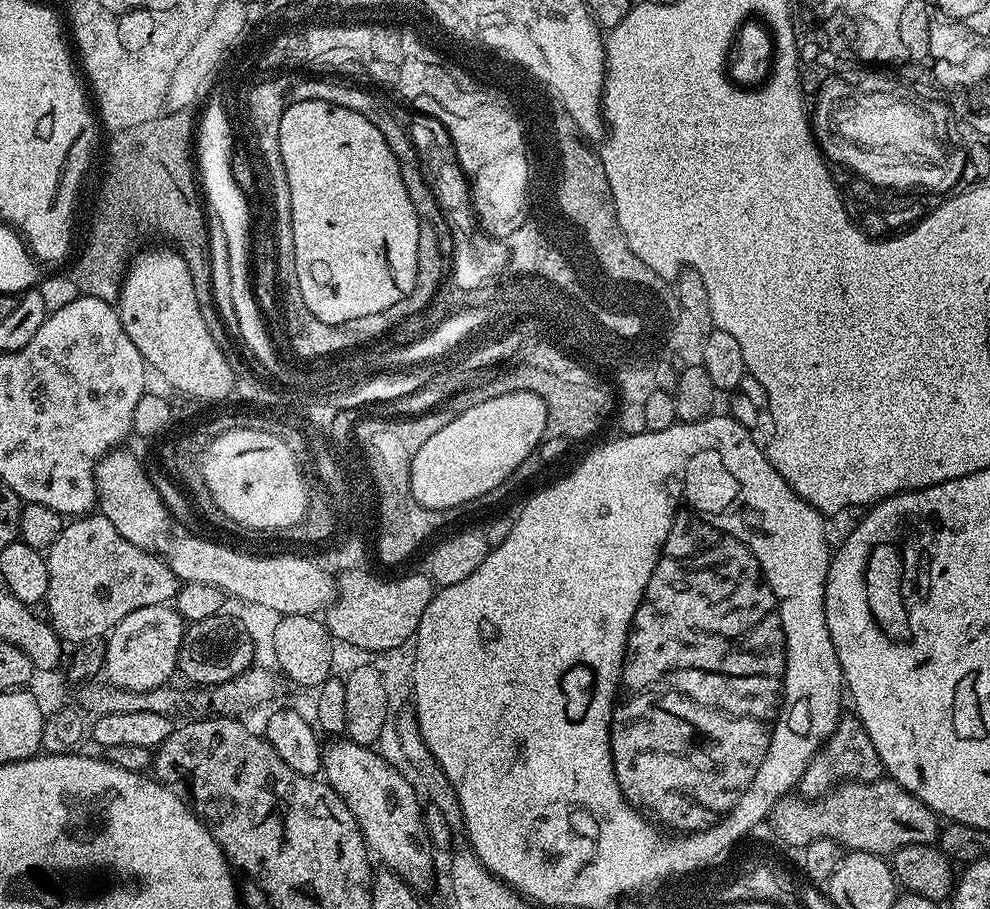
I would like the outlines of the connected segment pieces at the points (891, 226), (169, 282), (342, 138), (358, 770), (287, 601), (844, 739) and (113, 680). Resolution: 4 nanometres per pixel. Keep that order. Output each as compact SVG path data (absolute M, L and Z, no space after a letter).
M848 164L848 178L844 178L842 182L846 186L846 192L848 192L848 200L844 200L842 192L835 194L835 201L838 202L838 207L845 210L845 216L847 217L845 224L851 226L852 229L862 228L862 230L868 230L868 232L886 232L888 236L896 236L898 230L902 230L902 224L906 224L908 228L912 230L920 229L926 225L926 218L930 214L937 214L936 202L942 200L942 198L948 198L948 190L952 190L954 186L944 187L942 190L938 190L938 187L921 186L917 185L899 185L899 184L884 184L877 180L872 180L867 173L860 172L856 165Z
M152 248L149 252L140 253L137 251L131 257L118 299L120 321L130 342L138 346L145 365L156 368L177 393L185 392L200 400L224 400L234 392L232 368L216 341L219 339L206 326L206 318L198 306L194 282L190 278L186 262L180 257L179 251L169 248Z
M304 100L296 103L289 103L280 114L280 161L284 164L286 178L288 179L288 189L290 190L288 205L291 208L290 220L293 226L293 242L295 244L294 261L296 264L297 282L301 288L302 298L305 300L306 306L309 307L310 312L314 314L316 318L321 319L324 323L346 326L346 324L350 323L351 320L353 320L353 322L359 322L367 315L380 314L415 291L417 285L416 276L419 274L419 244L422 241L422 235L420 235L420 224L422 224L422 217L417 214L414 202L410 202L410 194L406 194L406 182L400 173L400 163L398 162L398 158L392 153L390 146L386 144L386 138L382 133L380 133L378 126L374 126L374 122L370 122L365 118L365 116L358 114L354 110L343 108L338 102L328 103L322 100Z
M336 738L331 743L322 752L323 779L356 815L371 855L377 861L380 859L385 869L391 869L413 890L426 887L432 880L434 847L425 832L422 800L413 781L411 784L397 765L384 760L375 747L356 744L347 738Z
M200 534L195 536L178 536L169 543L166 549L166 563L169 570L176 576L176 579L184 584L209 584L215 588L221 588L229 597L237 596L238 599L245 600L248 604L257 604L260 608L269 608L270 611L276 612L275 614L280 616L316 616L325 611L325 601L328 601L332 594L332 584L329 583L328 576L325 576L324 572L317 571L312 563L301 560L297 554L291 554L291 556L251 556L248 552L235 552L234 549L227 548L226 545L220 544L215 539L212 539L208 544L203 544L204 536Z
M845 715L836 723L836 731L816 753L815 758L806 766L798 785L799 795L809 800L819 800L829 792L839 788L841 784L859 782L869 784L885 775L882 762L878 758L878 750L874 750L874 742L866 732L862 722L855 715Z
M168 604L142 606L142 610L126 614L106 637L102 672L107 683L135 692L154 690L169 683L178 672L185 631L186 621Z

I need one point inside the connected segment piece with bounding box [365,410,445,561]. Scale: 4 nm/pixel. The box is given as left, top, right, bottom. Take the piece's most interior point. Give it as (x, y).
(392, 444)

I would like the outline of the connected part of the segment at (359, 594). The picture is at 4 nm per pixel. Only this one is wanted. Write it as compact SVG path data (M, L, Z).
M370 574L349 575L344 579L343 600L341 604L335 604L327 609L326 627L333 636L342 638L343 642L348 642L353 646L360 647L364 654L377 654L394 650L395 647L409 643L415 637L418 630L418 622L422 622L422 614L426 614L426 606L430 606L434 595L434 584L427 575L406 576L393 578L389 583L376 583L370 578Z

